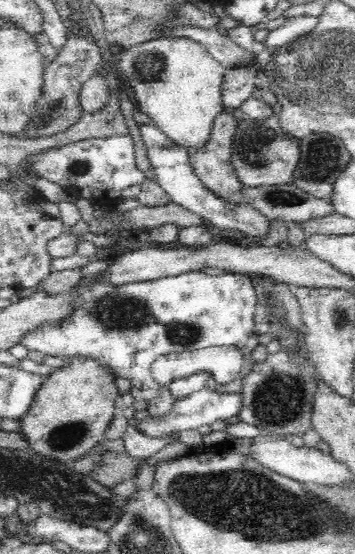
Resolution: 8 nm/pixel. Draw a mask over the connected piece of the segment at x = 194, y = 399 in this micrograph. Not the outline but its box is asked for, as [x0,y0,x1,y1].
[134,388,243,438]

